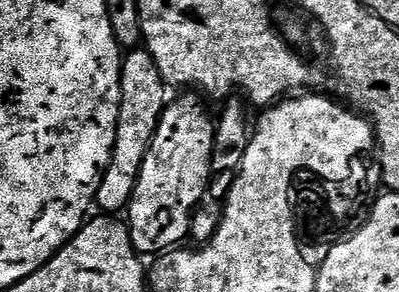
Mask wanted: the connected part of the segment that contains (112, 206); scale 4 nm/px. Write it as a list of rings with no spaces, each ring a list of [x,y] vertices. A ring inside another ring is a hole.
[[[133,49],[121,61],[121,108],[115,133],[113,156],[99,181],[95,207],[101,213],[121,213],[128,208],[147,157],[147,149],[155,137],[161,115],[165,112],[167,84],[155,65],[155,57],[147,49]],[[121,211],[121,212],[117,212]]]

